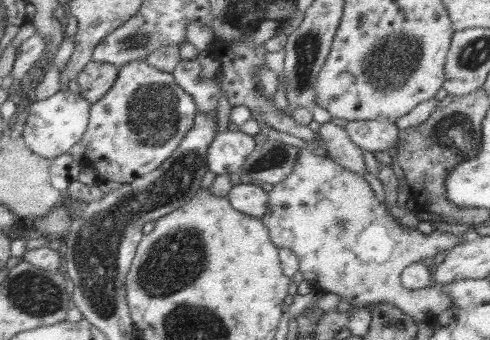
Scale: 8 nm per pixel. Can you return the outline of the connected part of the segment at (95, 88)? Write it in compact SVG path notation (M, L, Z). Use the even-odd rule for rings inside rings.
M92 61L79 76L79 84L86 99L93 104L106 97L106 94L117 84L121 69L112 63Z

